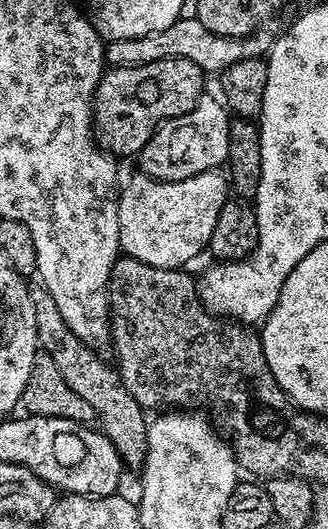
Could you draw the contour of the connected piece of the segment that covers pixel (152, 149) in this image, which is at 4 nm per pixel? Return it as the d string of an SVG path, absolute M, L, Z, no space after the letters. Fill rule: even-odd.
M202 99L188 119L174 119L158 125L156 133L139 154L140 172L157 181L182 181L200 173L220 170L229 160L231 120L230 110L222 102L221 105Z

